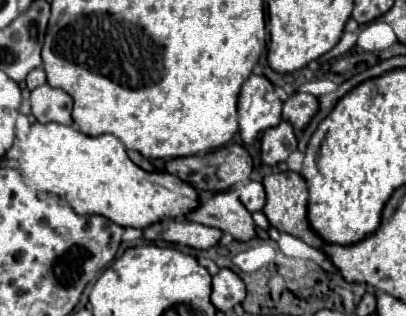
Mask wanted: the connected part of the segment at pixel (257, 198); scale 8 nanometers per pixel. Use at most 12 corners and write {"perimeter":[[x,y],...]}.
{"perimeter":[[247,182],[239,188],[239,200],[249,212],[265,204],[261,182]]}

